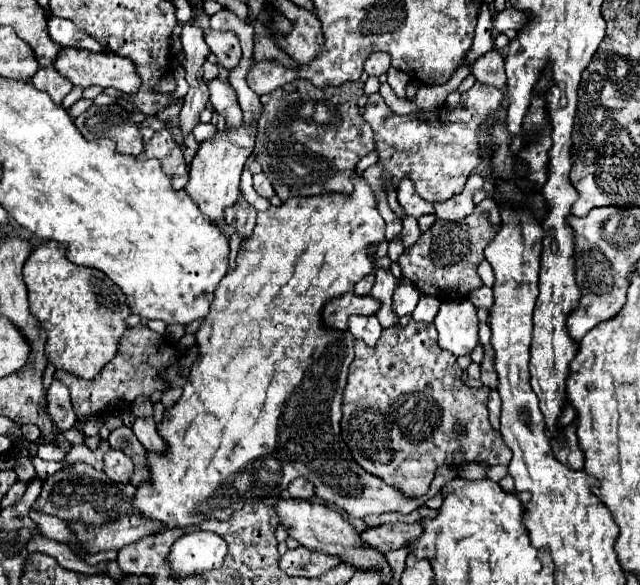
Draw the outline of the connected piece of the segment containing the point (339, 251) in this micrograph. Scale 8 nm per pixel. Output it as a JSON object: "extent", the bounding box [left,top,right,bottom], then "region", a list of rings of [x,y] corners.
{"extent":[133,173,455,531],"region":[[[353,173],[353,193],[351,195],[341,195],[341,193],[331,193],[331,195],[317,195],[317,197],[289,197],[283,205],[279,207],[271,207],[263,213],[257,215],[257,225],[255,231],[241,241],[239,247],[239,255],[237,255],[237,267],[235,271],[227,273],[217,291],[215,291],[215,299],[211,303],[211,311],[209,315],[203,319],[199,331],[195,333],[197,339],[197,349],[199,355],[195,359],[195,363],[191,365],[187,383],[183,387],[183,395],[181,399],[165,409],[165,415],[161,419],[161,423],[157,425],[157,431],[163,435],[165,443],[167,443],[167,451],[165,453],[147,453],[147,471],[149,477],[145,481],[139,483],[135,497],[133,497],[133,513],[151,519],[151,521],[159,521],[161,523],[161,531],[165,529],[185,529],[185,527],[199,527],[205,519],[217,519],[217,521],[229,521],[233,517],[235,511],[239,511],[241,507],[249,505],[249,503],[257,503],[259,499],[267,499],[271,495],[281,495],[287,485],[297,479],[297,477],[305,477],[315,485],[315,495],[321,497],[323,501],[329,501],[333,505],[337,505],[339,509],[347,511],[351,517],[363,519],[367,515],[381,515],[381,513],[391,513],[391,511],[399,511],[399,513],[411,513],[417,507],[425,505],[427,499],[431,499],[433,495],[437,495],[437,491],[455,477],[451,467],[439,467],[435,479],[431,481],[431,487],[425,495],[421,497],[407,497],[401,491],[397,491],[395,487],[387,485],[383,479],[367,473],[363,467],[359,467],[353,457],[349,447],[343,443],[341,433],[339,433],[339,419],[341,419],[341,399],[343,399],[343,389],[347,383],[347,371],[349,365],[353,361],[353,335],[349,335],[349,331],[333,331],[329,327],[325,327],[321,323],[321,313],[325,303],[329,303],[329,299],[335,299],[337,295],[349,293],[353,291],[353,285],[363,279],[373,271],[375,260],[373,255],[369,253],[369,245],[379,245],[385,239],[385,222],[383,217],[379,215],[377,209],[377,197],[373,193],[373,189],[369,187],[369,183],[363,179],[363,173]]]}

